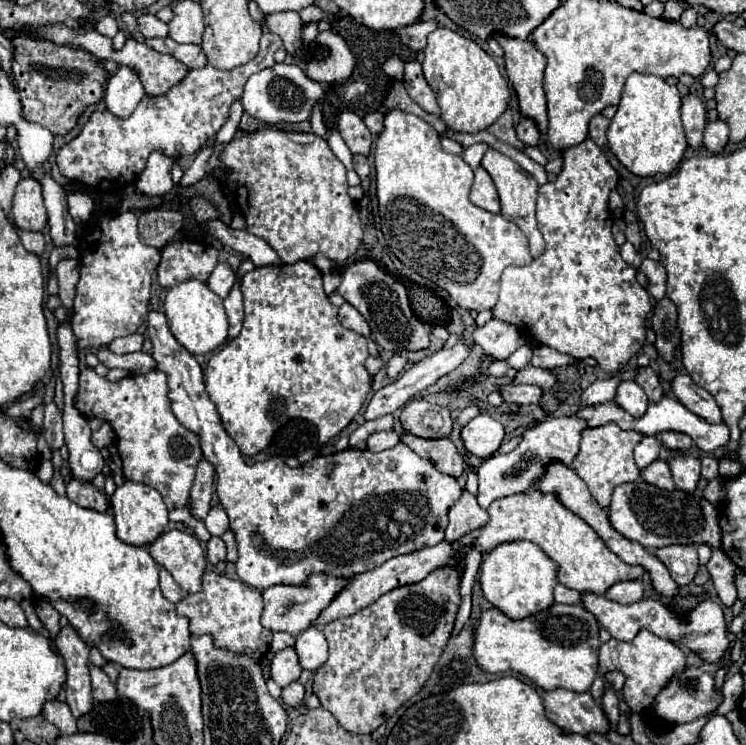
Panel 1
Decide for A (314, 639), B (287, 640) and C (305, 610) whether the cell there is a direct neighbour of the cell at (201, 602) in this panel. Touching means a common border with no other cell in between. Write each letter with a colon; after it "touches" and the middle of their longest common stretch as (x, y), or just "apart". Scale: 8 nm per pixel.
A: apart
B: touches (271, 641)
C: touches (261, 614)

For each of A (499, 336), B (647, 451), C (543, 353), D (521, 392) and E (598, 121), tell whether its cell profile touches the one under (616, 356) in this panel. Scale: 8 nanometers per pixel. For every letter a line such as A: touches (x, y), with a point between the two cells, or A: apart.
A: touches (512, 324)
B: apart
C: touches (567, 354)
D: apart
E: touches (594, 142)

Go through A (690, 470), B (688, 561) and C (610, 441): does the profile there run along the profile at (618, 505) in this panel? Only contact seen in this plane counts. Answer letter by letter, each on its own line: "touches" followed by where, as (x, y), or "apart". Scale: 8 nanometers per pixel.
A: touches (685, 492)
B: touches (676, 544)
C: touches (619, 485)

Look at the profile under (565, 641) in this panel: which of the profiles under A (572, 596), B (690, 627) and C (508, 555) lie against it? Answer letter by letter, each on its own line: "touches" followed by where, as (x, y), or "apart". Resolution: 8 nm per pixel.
A: touches (569, 603)
B: touches (593, 615)
C: touches (524, 617)

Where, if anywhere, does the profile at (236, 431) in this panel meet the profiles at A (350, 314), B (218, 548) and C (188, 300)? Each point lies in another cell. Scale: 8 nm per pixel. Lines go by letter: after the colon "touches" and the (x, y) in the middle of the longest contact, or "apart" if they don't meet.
A: touches (348, 327)
B: apart
C: touches (221, 346)

